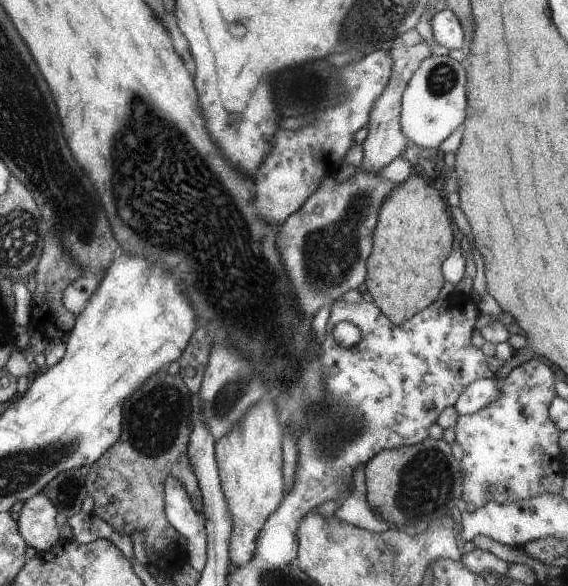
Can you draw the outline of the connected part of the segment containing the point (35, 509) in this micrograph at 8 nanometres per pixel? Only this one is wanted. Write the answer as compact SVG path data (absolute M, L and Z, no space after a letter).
M41 492L23 502L16 523L30 553L45 552L57 544L60 528L55 524L55 513Z

